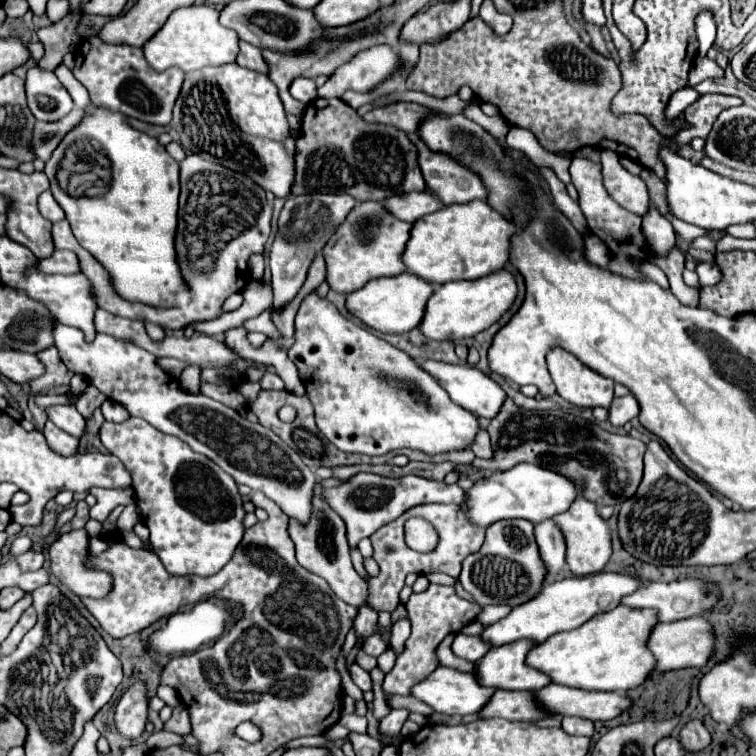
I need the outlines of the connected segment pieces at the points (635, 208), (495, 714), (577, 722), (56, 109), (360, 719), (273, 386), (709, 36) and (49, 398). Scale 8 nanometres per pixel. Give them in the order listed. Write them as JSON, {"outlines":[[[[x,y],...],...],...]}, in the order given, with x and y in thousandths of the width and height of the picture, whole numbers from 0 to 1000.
{"outlines":[[[[795,198],[795,217],[798,217],[798,241],[811,265],[816,265],[824,275],[840,283],[853,286],[861,270],[853,241],[845,233],[832,230],[819,217],[819,206],[811,198]]],[[[657,913],[644,937],[634,944],[636,950],[668,950],[676,955],[705,955],[721,950],[724,944],[708,931],[705,915],[671,915]]],[[[745,950],[745,966],[755,974],[782,974],[784,971],[784,955],[771,950]]],[[[49,85],[36,93],[33,103],[36,138],[49,159],[73,161],[97,146],[97,132],[70,95],[57,95]]],[[[452,944],[448,956],[472,970],[485,970],[485,951],[483,947],[472,947],[470,944]]],[[[348,492],[348,500],[345,500],[345,513],[348,516],[372,516],[377,508],[374,508],[374,503],[366,497],[366,495],[361,495],[361,492]]],[[[938,13],[925,16],[925,21],[919,24],[919,40],[922,40],[922,56],[925,56],[925,71],[933,74],[935,66],[943,61],[946,53],[946,26],[943,19]]],[[[54,521],[46,526],[46,534],[52,534],[54,540],[73,534],[91,534],[95,536],[93,526],[86,521]]]]}

